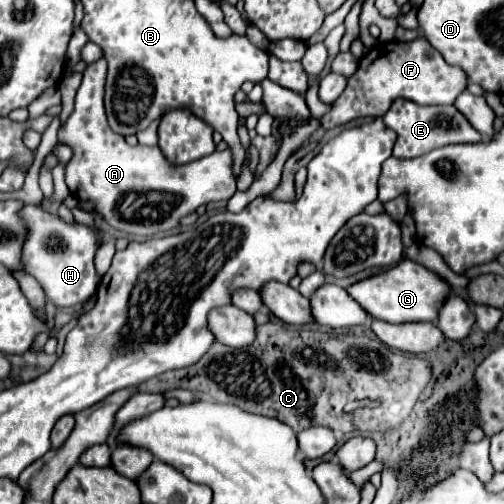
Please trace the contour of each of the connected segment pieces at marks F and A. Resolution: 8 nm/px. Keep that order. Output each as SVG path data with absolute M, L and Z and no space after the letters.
M426 39L376 43L360 59L356 77L350 77L348 87L338 97L332 111L322 117L322 125L324 129L332 129L360 117L384 115L392 101L398 97L404 97L418 105L452 105L456 97L466 91L466 87L468 75L460 67L448 65Z
M98 59L84 71L82 85L76 93L74 113L58 131L60 143L74 149L70 163L66 165L66 185L74 197L94 205L94 215L106 221L112 229L136 235L152 237L162 231L170 231L180 225L180 219L194 213L200 205L210 201L224 201L236 193L236 177L232 171L232 151L220 151L196 161L174 167L166 161L160 147L128 145L124 137L108 127L104 113L104 85L108 63Z

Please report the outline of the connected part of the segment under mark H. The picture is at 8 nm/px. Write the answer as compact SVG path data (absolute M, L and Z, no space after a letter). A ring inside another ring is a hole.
M26 205L24 219L28 221L30 227L28 241L24 243L24 251L22 251L26 273L40 281L44 293L58 307L72 307L84 303L100 283L100 277L96 275L94 269L94 253L98 249L94 229L84 227L80 223L66 225L60 217L44 211L38 205ZM50 237L60 239L58 247L50 247L46 243Z

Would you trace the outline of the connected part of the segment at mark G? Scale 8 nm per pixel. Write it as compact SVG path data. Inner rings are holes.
M404 259L396 267L352 285L348 293L352 293L352 297L360 301L360 305L364 305L364 309L368 309L374 319L382 319L388 323L434 323L438 321L440 307L452 295L452 287L438 273L426 269L420 263Z

